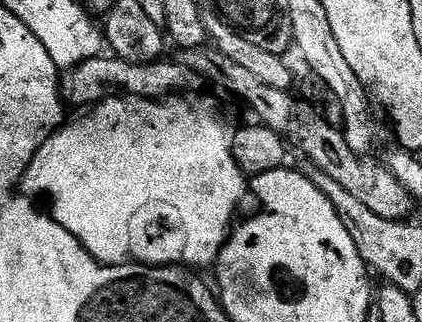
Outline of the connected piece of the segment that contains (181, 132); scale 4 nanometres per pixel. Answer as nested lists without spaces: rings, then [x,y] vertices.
[[[122,96],[98,102],[90,110],[93,110],[90,114],[85,114],[74,122],[66,121],[60,130],[55,130],[49,135],[49,139],[37,149],[33,159],[29,161],[29,167],[25,169],[19,183],[20,189],[26,195],[33,190],[40,190],[46,199],[50,198],[53,201],[51,217],[92,256],[94,261],[101,263],[102,266],[124,266],[130,262],[143,266],[212,267],[217,257],[221,255],[221,250],[231,233],[237,205],[240,204],[241,197],[247,194],[246,175],[241,173],[229,150],[230,131],[228,129],[225,131],[224,124],[211,111],[204,110],[193,102],[185,103],[181,96],[170,96],[164,100]]]

